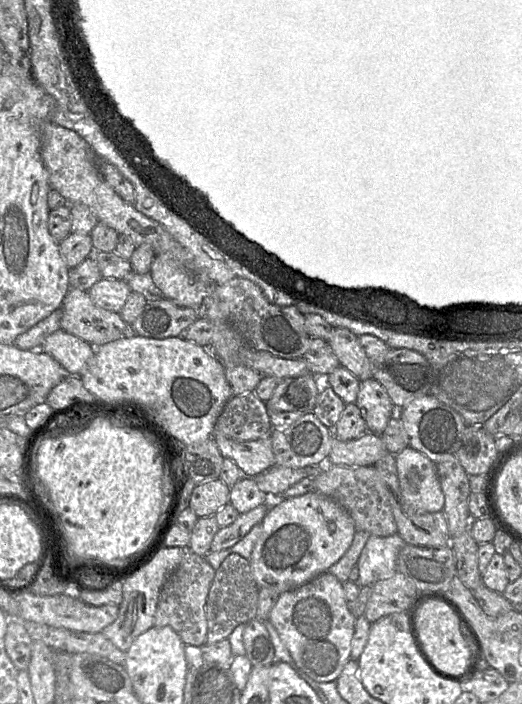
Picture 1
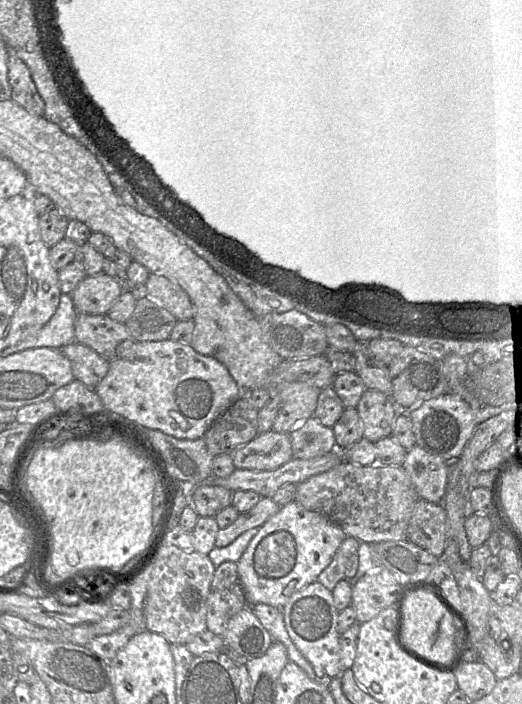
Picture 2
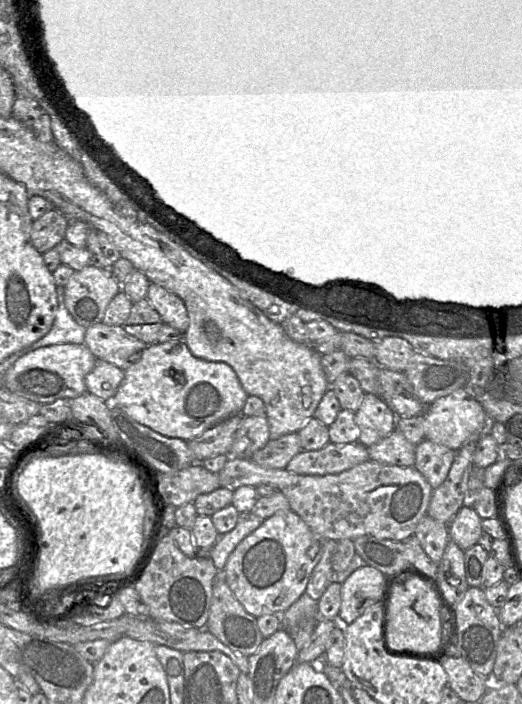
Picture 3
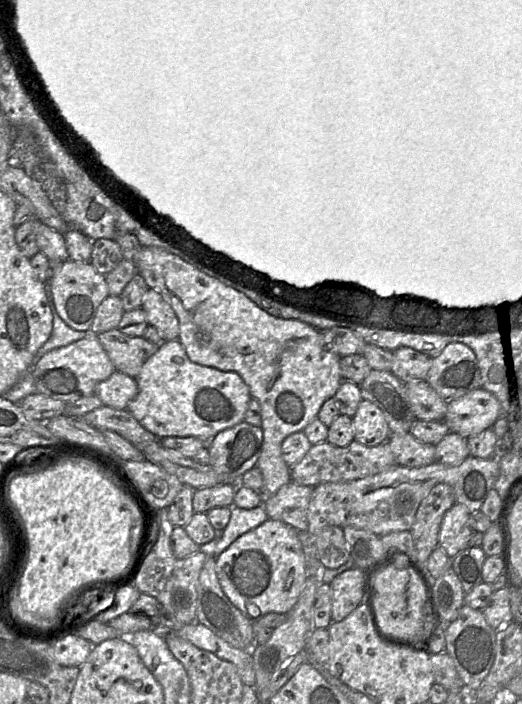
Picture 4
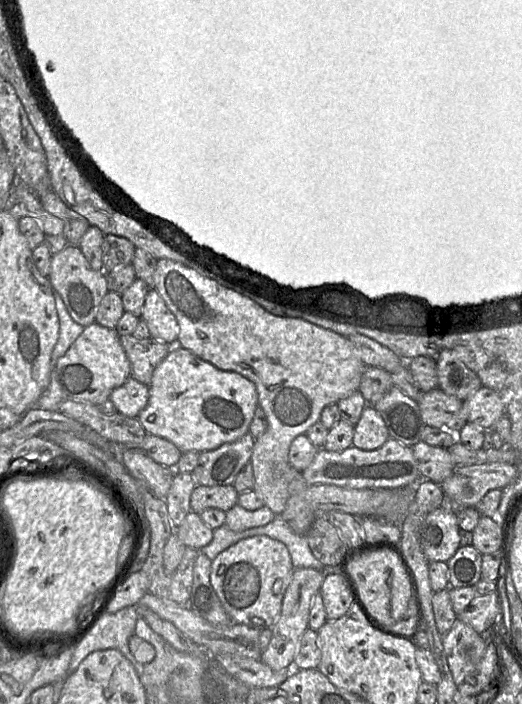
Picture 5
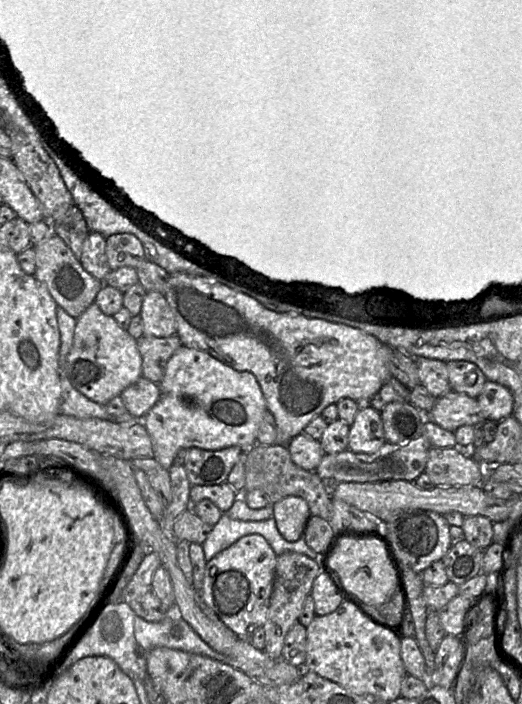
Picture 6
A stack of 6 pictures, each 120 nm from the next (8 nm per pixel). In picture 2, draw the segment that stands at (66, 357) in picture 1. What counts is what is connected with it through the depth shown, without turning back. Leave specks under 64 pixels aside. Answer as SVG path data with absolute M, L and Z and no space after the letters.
M74 341L60 350L70 360L74 378L90 389L95 389L108 372L109 360L84 344Z

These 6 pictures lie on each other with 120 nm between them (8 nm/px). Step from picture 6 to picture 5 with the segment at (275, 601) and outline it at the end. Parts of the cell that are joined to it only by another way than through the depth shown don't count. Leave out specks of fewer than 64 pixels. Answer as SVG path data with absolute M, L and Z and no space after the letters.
M304 567L294 568L291 582L282 600L281 612L270 628L272 637L260 657L260 660L272 670L279 671L293 664L294 658L299 651L301 637L309 627L308 617L313 597L320 590L322 582L322 570Z

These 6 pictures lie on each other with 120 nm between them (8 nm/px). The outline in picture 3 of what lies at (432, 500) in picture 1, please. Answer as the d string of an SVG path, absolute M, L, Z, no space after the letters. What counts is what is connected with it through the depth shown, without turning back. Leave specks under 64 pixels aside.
M423 440L416 445L414 467L436 489L448 476L455 455L456 451L446 446Z

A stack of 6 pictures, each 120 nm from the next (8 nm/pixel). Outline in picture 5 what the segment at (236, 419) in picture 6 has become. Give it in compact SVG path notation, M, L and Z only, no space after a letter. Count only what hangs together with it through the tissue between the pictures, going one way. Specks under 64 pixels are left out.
M178 338L169 345L170 345L170 352L158 364L158 366L155 368L153 372L151 383L149 384L148 403L146 407L137 416L144 430L148 434L152 434L152 435L159 436L159 437L169 440L182 453L191 451L191 450L194 450L197 452L213 450L213 449L220 447L224 443L236 441L237 439L239 439L240 437L248 433L255 410L258 407L258 393L257 393L256 385L252 381L250 381L249 379L247 379L246 377L244 377L243 375L235 371L221 370L217 368L216 366L214 366L213 364L199 358L193 352L183 348L179 343Z

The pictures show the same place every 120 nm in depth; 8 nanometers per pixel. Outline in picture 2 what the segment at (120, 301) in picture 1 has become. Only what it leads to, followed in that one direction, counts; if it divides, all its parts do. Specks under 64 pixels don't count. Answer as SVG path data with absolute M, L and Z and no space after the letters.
M103 272L86 276L69 295L78 313L99 315L107 314L123 291L116 280Z

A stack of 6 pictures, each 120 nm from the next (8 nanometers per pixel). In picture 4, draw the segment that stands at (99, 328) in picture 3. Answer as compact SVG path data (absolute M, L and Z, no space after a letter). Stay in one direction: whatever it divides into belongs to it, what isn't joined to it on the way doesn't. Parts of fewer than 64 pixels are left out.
M117 328L97 335L115 370L136 378L159 345L143 337L130 337Z

